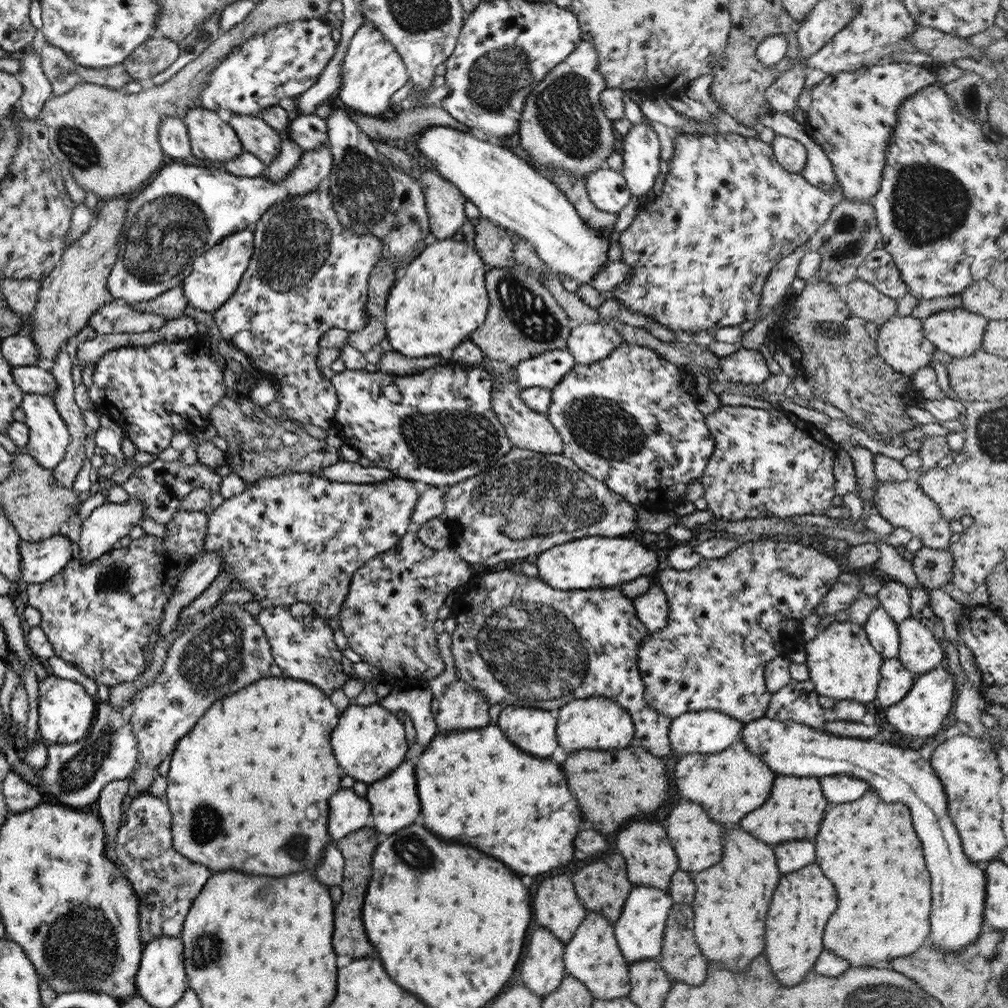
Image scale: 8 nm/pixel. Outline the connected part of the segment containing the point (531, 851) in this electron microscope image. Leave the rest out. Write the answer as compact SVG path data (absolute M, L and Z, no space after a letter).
M485 725L483 728L463 729L460 731L439 732L435 731L431 742L424 747L423 754L419 756L417 764L415 764L415 780L417 780L417 798L419 798L419 806L421 806L421 816L423 816L423 826L433 832L435 836L443 838L443 840L453 840L457 844L479 844L479 846L471 846L475 850L481 850L497 860L501 860L505 866L509 866L513 872L517 874L541 874L541 872L549 872L553 868L565 866L569 864L573 858L574 846L571 840L575 834L585 827L582 815L580 814L579 805L575 801L574 796L569 792L563 772L557 766L557 763L551 760L541 760L541 758L533 758L527 756L525 752L521 752L519 748L515 748L507 737L501 732L501 729L495 725Z

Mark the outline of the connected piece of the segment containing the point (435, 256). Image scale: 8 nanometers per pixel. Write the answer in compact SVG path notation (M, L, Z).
M431 239L423 250L407 264L403 276L389 290L382 316L385 338L392 350L409 358L449 353L463 342L475 328L483 326L488 297L485 291L487 266L481 261L474 244L449 239Z

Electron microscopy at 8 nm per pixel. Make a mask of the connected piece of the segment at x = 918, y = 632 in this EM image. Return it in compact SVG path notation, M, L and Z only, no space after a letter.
M907 617L896 625L900 663L913 677L929 672L940 665L943 653L931 629L917 619Z

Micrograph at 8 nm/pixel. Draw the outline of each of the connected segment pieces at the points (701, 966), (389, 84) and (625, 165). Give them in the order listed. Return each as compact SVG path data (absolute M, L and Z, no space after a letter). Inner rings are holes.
M674 903L663 929L662 947L657 956L660 967L685 984L701 984L705 980L707 960L693 940L693 912L687 905Z
M363 21L350 38L340 72L342 81L337 98L348 110L371 117L382 117L389 111L389 98L395 90L407 84L408 74L396 50L374 24Z
M631 125L621 140L621 176L631 196L645 195L659 170L659 141L649 125Z

